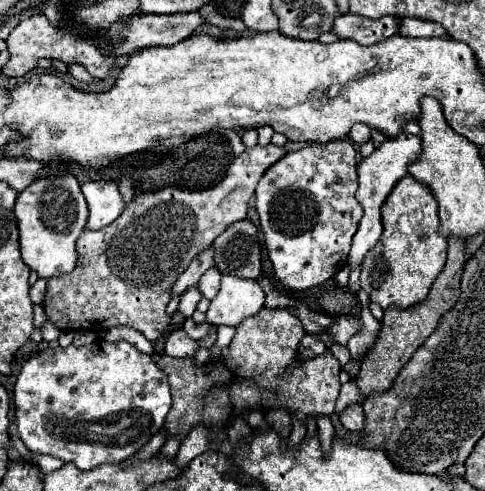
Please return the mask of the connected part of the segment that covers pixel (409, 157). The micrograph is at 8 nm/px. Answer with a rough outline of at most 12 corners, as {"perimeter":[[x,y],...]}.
{"perimeter":[[389,139],[357,167],[363,207],[347,263],[359,267],[381,237],[381,205],[409,175],[421,139]]}

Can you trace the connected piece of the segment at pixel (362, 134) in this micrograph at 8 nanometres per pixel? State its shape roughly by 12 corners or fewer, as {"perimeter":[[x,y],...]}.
{"perimeter":[[365,123],[353,125],[349,139],[355,145],[369,141],[371,129]]}

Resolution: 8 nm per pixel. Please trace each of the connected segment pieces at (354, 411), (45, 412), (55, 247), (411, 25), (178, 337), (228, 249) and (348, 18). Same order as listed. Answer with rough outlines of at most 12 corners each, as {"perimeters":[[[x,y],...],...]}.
{"perimeters":[[[357,403],[341,413],[347,431],[365,429],[365,413]],[[127,341],[49,347],[15,381],[33,453],[135,455],[171,409]],[[73,175],[17,195],[21,257],[43,279],[73,271],[87,203]],[[399,19],[403,37],[445,37],[447,31],[429,21]],[[183,329],[171,331],[163,353],[171,357],[195,355],[197,341]],[[243,219],[213,241],[217,269],[257,279],[261,245],[253,221]],[[337,15],[331,33],[361,45],[397,33],[395,17]]]}

